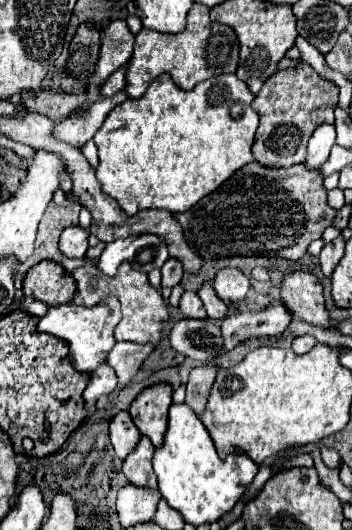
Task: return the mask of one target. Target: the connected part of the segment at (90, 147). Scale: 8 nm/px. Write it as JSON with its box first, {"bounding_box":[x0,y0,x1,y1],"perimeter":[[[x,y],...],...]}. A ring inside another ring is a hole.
{"bounding_box":[81,139,98,169],"perimeter":[[[91,139],[89,140],[83,147],[81,152],[94,169],[98,166],[98,155],[97,155],[97,148],[94,144],[94,141]]]}

